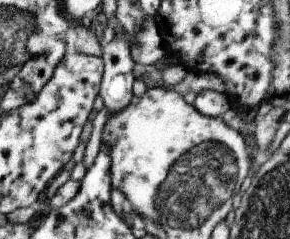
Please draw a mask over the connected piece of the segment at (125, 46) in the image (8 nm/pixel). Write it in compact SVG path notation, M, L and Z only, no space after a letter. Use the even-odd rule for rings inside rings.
M123 35L122 38L112 39L103 47L103 61L105 62L105 76L101 84L99 96L112 119L116 113L122 113L134 99L134 74L136 61L132 57L132 41Z

